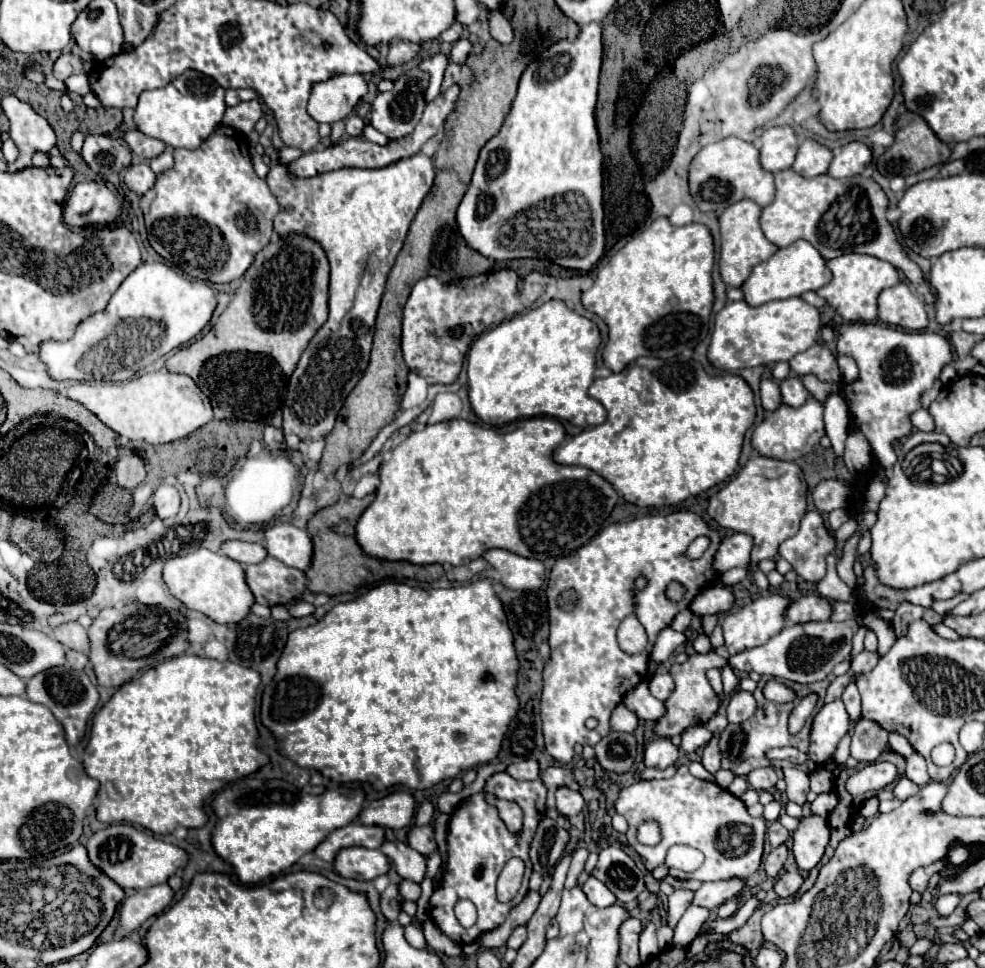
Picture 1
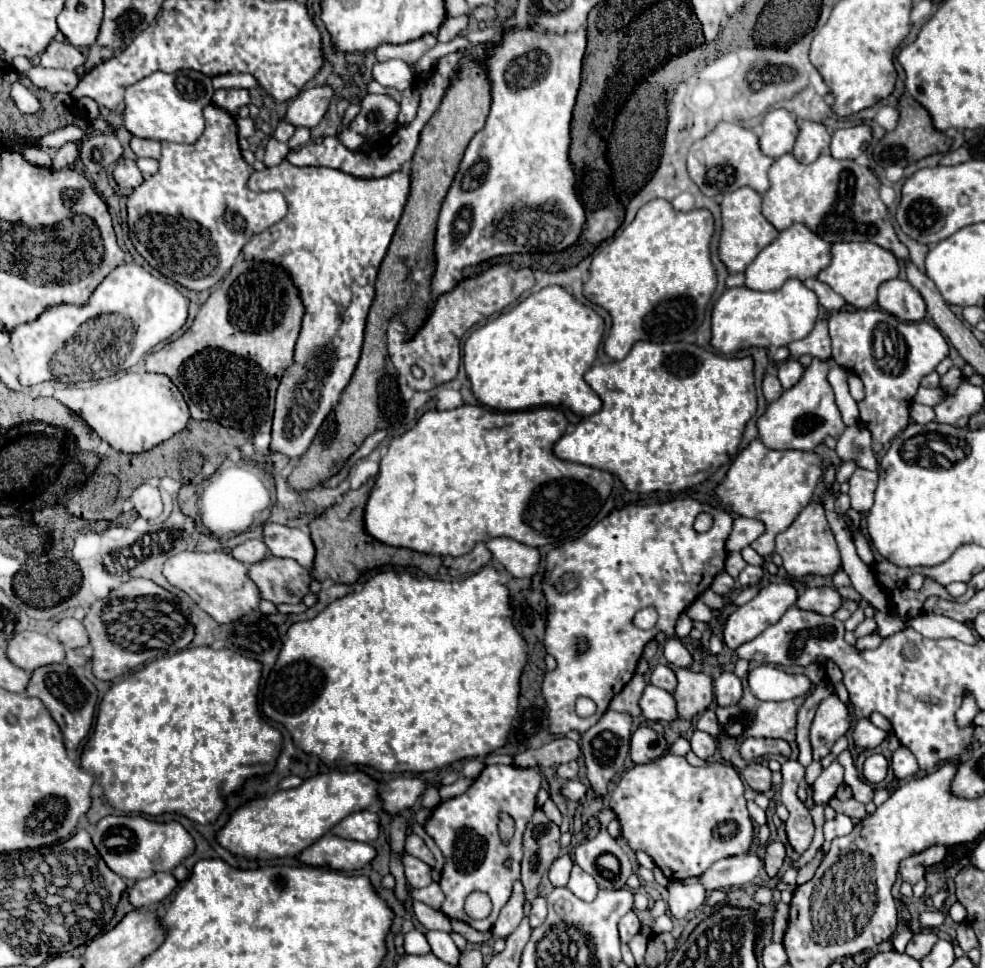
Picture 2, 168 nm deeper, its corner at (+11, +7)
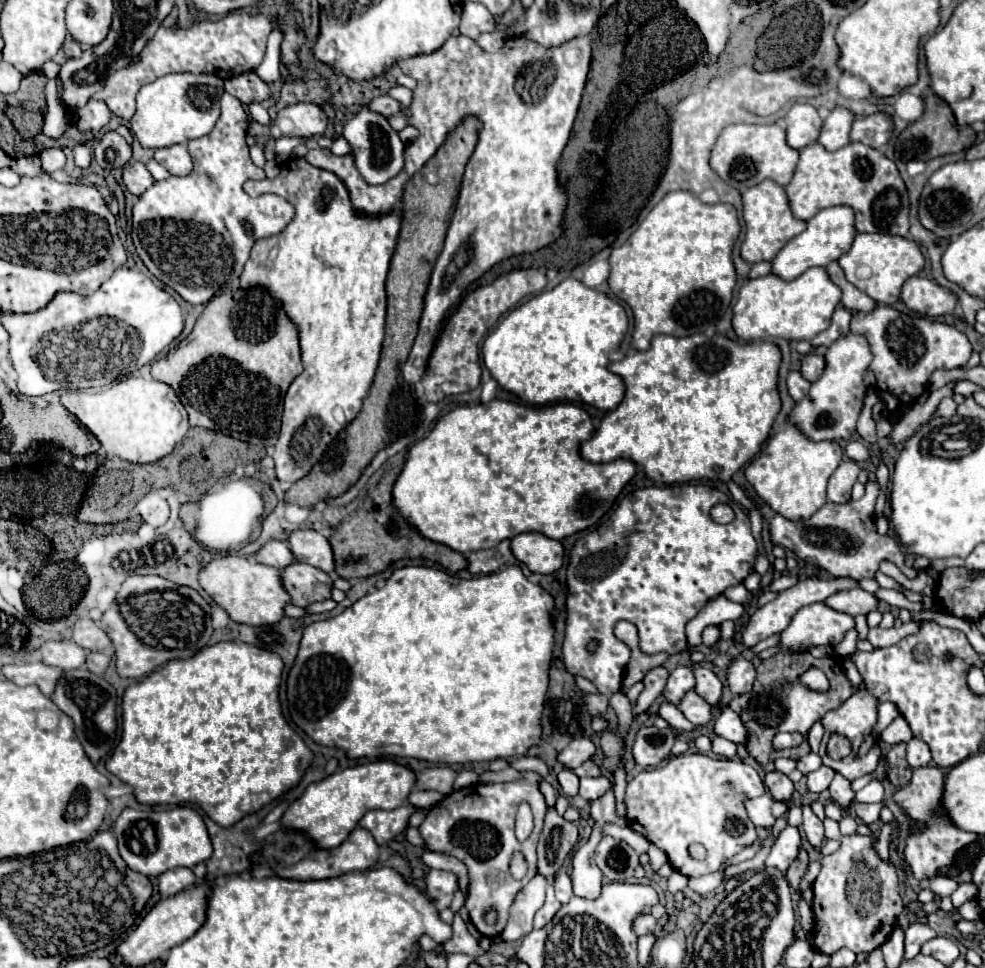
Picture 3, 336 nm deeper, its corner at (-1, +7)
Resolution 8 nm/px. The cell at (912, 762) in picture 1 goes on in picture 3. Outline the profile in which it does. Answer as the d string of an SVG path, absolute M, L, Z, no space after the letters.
M912 738L908 742L908 754L906 754L906 760L910 764L910 768L920 768L920 766L928 766L932 762L932 756L930 756L930 748L918 740L918 738Z

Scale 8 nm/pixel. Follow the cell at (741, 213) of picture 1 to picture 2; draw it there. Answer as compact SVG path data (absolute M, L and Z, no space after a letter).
M738 188L722 196L722 236L720 236L720 260L730 272L744 272L746 266L758 256L762 248L778 238L778 230L762 214L762 196L752 188Z

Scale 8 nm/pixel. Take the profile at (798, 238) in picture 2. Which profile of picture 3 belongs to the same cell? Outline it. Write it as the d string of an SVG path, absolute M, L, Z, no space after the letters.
M834 206L834 208L826 208L822 212L818 212L814 218L810 218L806 222L806 230L798 236L794 236L772 260L772 274L790 282L794 278L798 278L802 272L806 272L808 268L820 266L826 268L830 262L838 260L842 254L846 254L850 250L850 244L856 236L856 228L854 228L854 212L848 206Z

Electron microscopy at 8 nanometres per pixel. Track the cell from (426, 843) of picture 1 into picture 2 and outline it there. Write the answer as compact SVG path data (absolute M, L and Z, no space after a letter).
M408 834L408 838L406 838L406 852L408 852L410 856L426 862L428 866L434 866L434 864L436 864L432 852L430 852L428 846L422 842L422 838L418 838L416 834Z

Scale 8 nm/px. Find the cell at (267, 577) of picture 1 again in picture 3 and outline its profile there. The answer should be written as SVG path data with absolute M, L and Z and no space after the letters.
M294 562L282 570L282 586L294 606L308 606L330 598L332 578L310 564Z

